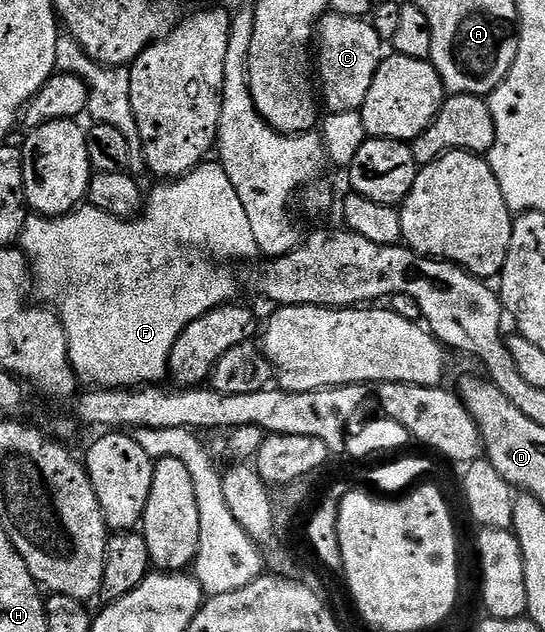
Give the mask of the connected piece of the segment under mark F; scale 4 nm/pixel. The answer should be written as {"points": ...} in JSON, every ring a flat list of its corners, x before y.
{"points":[[220,162,200,163,197,168,182,175,181,178,161,181,156,185,158,187,153,192,151,190,148,192,147,202,141,214,135,219,116,219,111,217,111,213,103,213,94,207,82,205,75,211,68,211,66,215,50,217,30,214,25,221,25,228,21,230,20,250,25,252,31,264,31,275,35,283,37,279,38,293,49,302,46,304,61,316,61,323,65,326,69,342,69,360,82,384,89,383,85,385,96,385,101,389,136,389,142,385,160,384,164,380,161,378,169,375,171,349,179,333,183,333,183,329,187,329,191,321,203,317,211,309,234,302,238,298,236,277,217,263,233,263,236,259,253,261,258,258,255,236,251,233,251,221,243,209,243,201,239,201,239,193,235,193,235,185,231,185,231,180,227,178,227,173,221,168]]}

